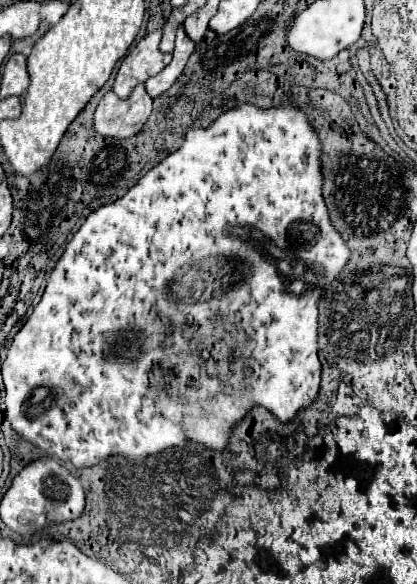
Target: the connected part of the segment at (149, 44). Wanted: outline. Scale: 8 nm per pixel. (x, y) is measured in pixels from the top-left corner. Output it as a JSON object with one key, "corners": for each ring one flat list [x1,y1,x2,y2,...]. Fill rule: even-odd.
{"corners":[[153,31,145,39,141,39,123,59,113,83,117,97,127,99,135,85,145,83,151,75,157,75,167,65,169,57,159,51,159,41,161,31]]}

